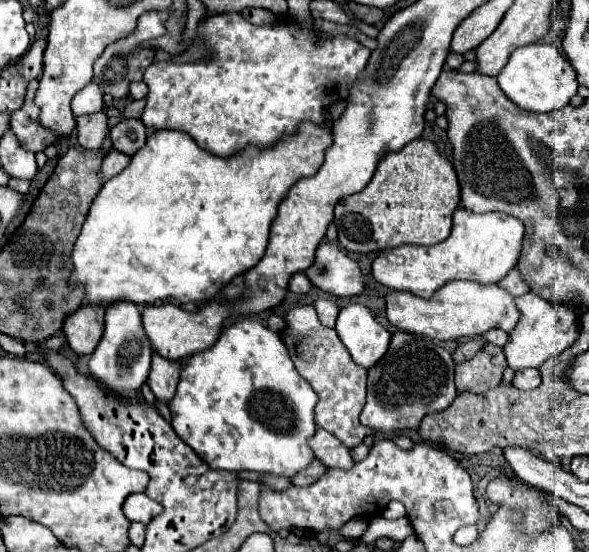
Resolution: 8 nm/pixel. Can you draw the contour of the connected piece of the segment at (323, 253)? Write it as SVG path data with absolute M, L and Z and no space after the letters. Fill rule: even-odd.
M322 242L318 246L316 260L304 274L316 288L334 296L356 296L364 288L358 264L332 242Z

